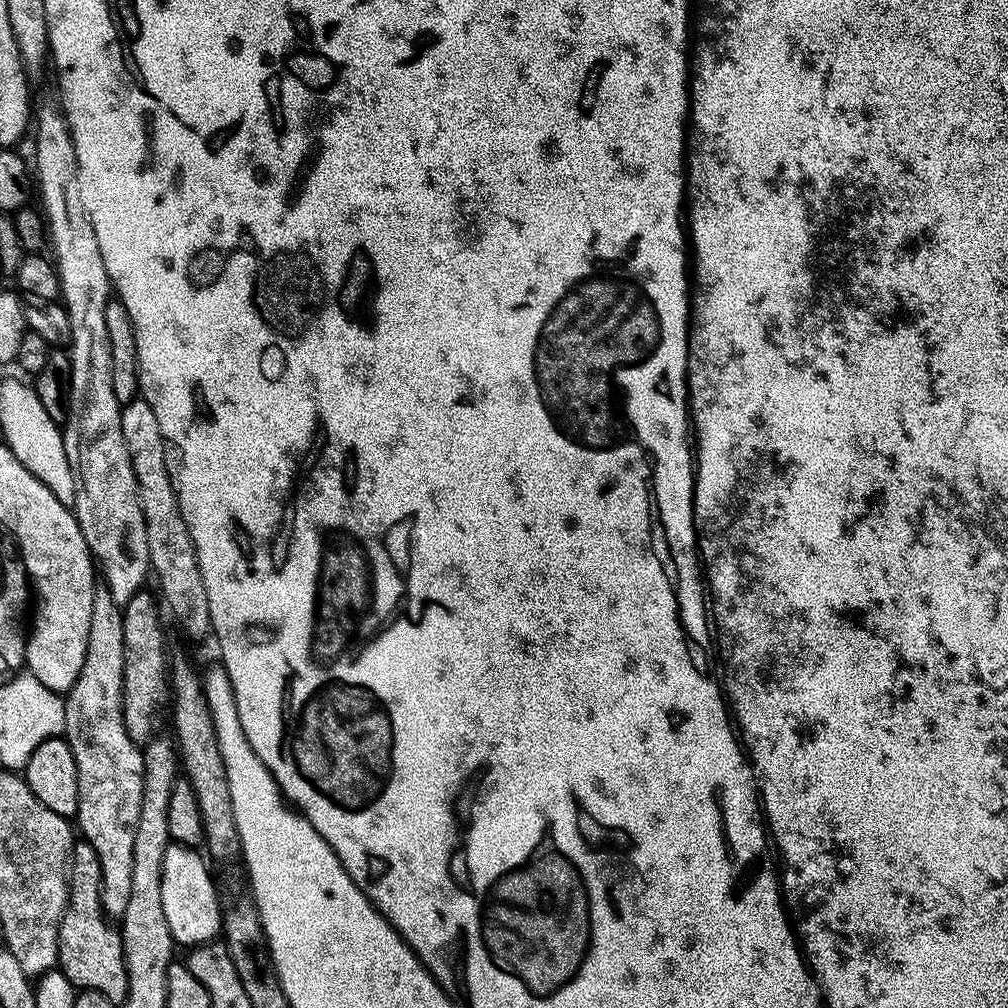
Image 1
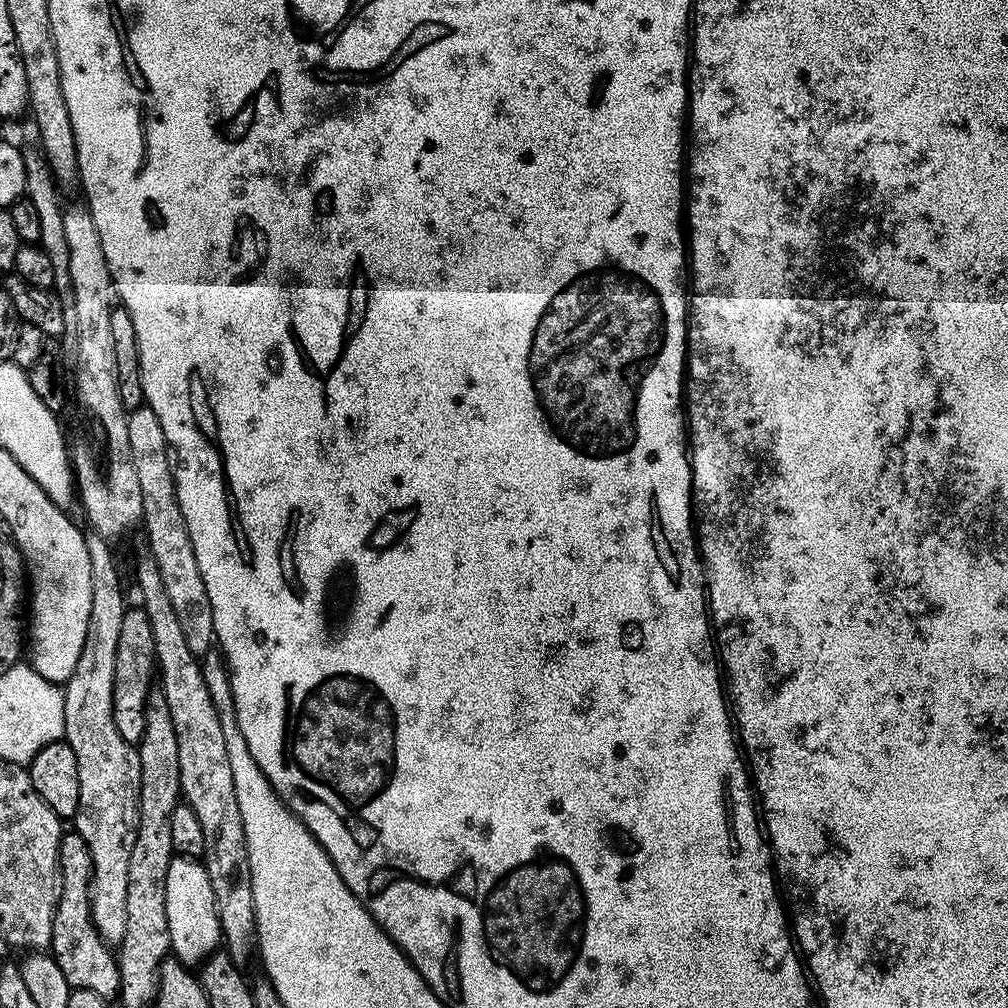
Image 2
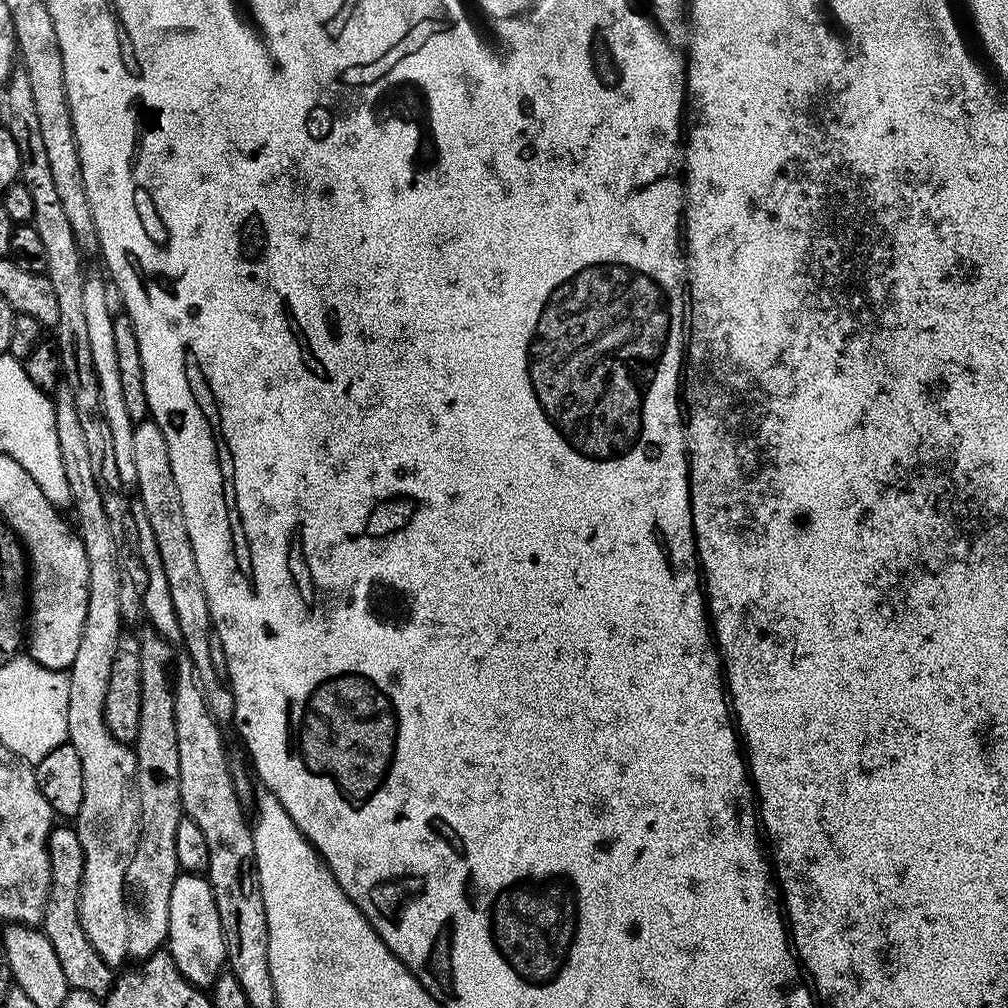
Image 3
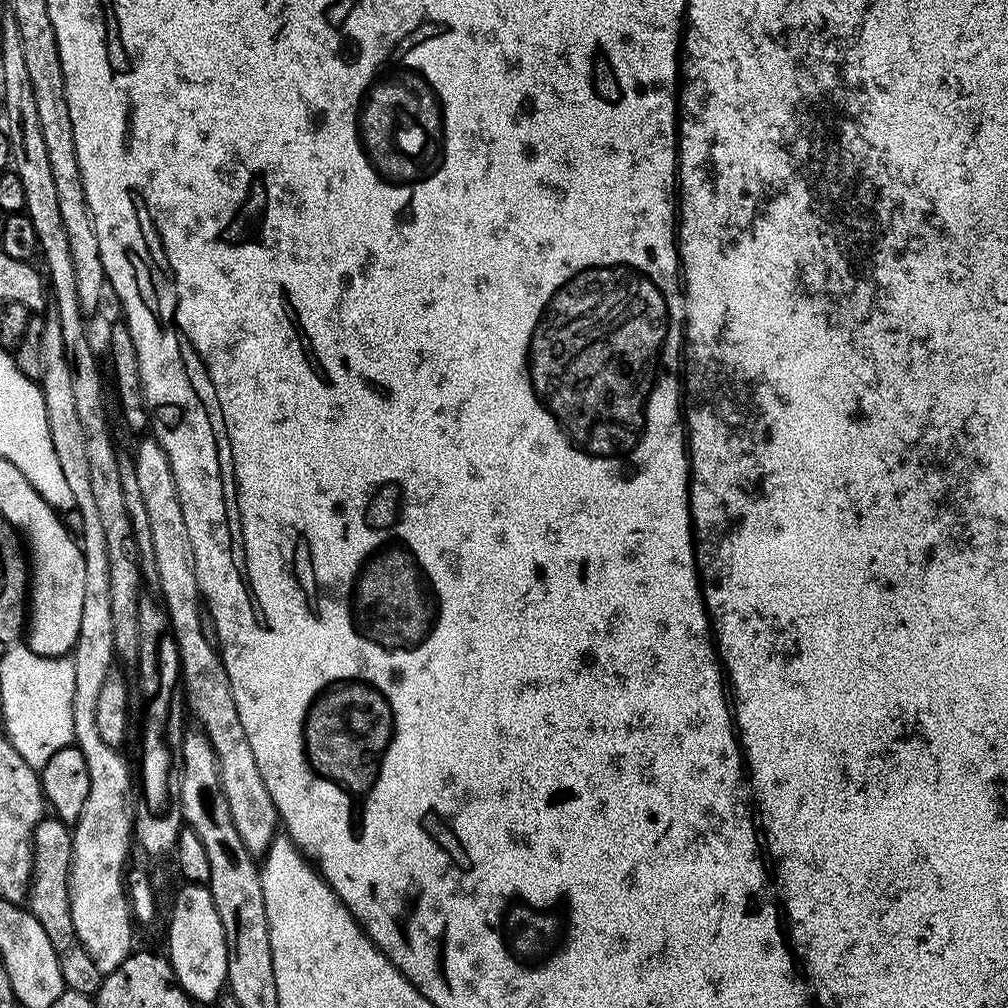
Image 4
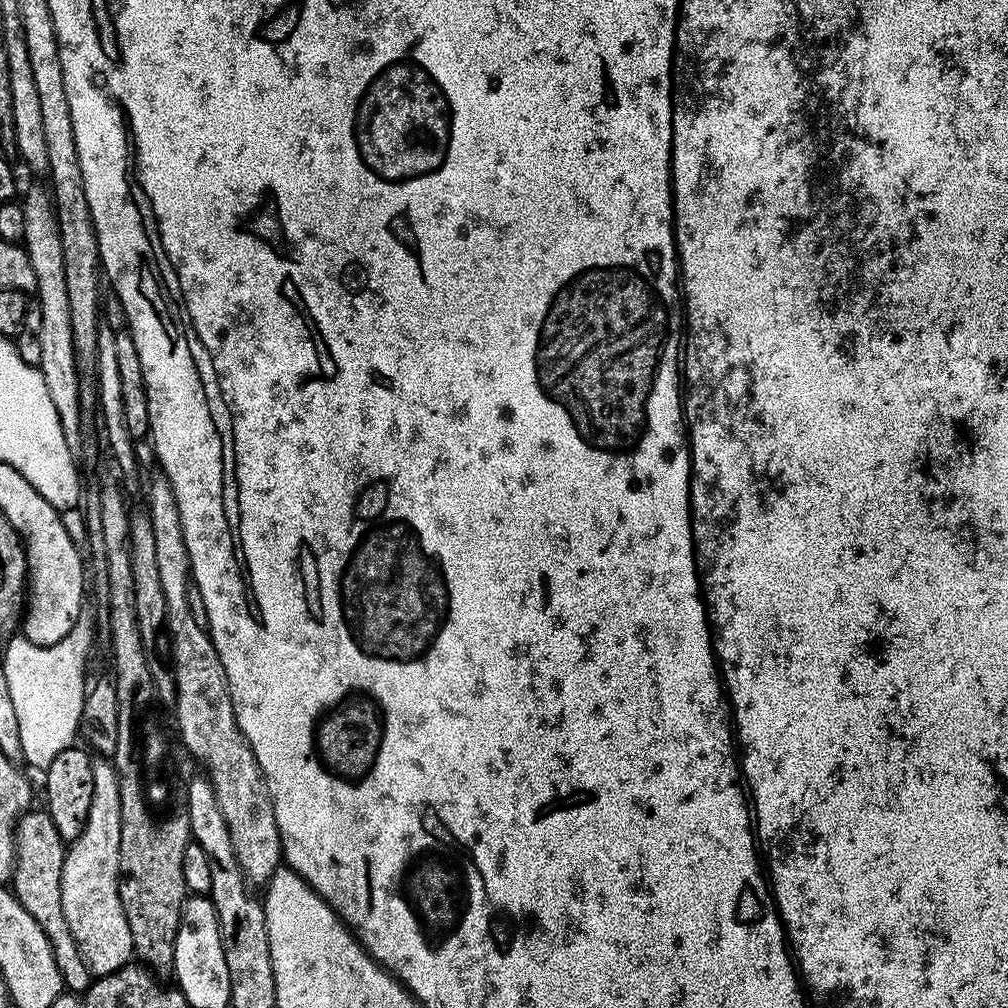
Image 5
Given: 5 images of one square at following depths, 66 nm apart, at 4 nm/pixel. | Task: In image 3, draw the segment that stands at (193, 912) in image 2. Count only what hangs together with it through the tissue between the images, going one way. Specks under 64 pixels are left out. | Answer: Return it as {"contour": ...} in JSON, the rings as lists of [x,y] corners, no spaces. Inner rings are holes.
{"contour":[[[177,875],[174,890],[170,890],[170,930],[166,948],[176,959],[178,970],[191,984],[208,986],[221,975],[226,964],[222,922],[218,918],[212,887],[203,875]]]}

